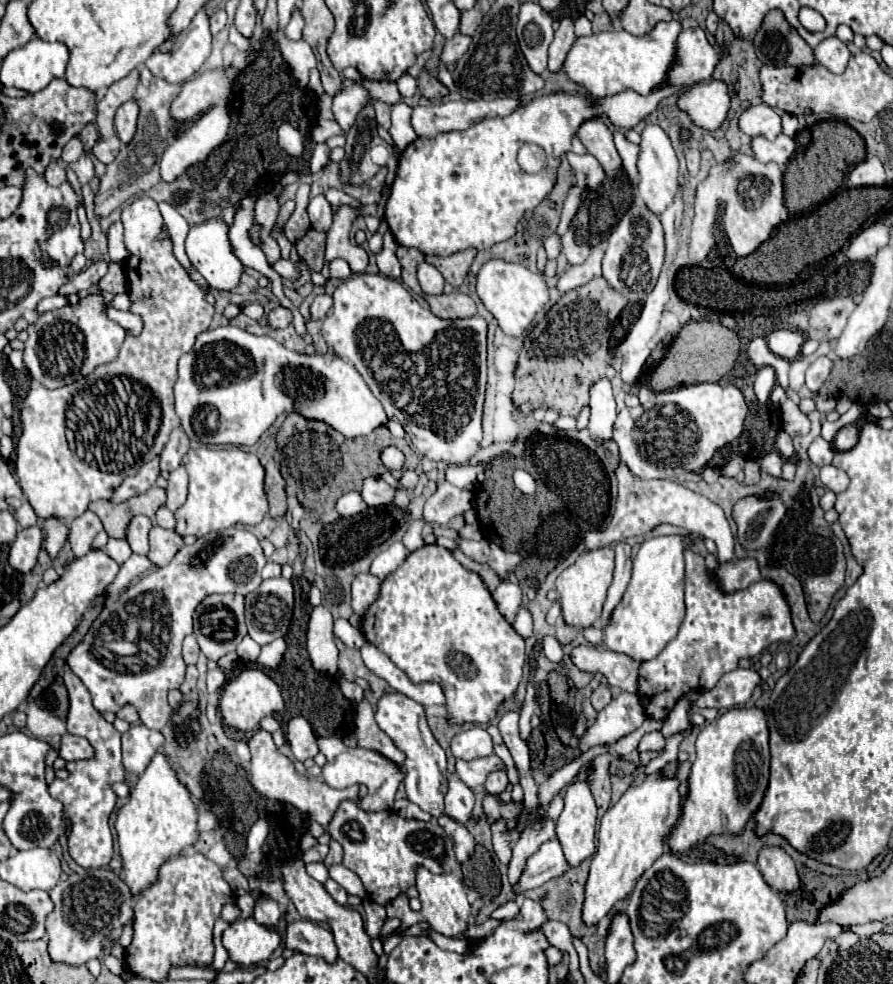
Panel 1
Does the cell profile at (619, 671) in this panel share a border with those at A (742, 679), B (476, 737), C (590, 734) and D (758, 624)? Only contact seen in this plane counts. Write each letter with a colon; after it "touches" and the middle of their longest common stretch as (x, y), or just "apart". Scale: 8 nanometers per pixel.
A: apart
B: apart
C: touches (629, 692)
D: touches (637, 677)

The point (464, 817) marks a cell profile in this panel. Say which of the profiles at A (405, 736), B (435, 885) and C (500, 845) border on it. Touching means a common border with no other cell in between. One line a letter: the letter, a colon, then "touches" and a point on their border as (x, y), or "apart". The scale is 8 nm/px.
A: touches (445, 794)
B: apart
C: apart

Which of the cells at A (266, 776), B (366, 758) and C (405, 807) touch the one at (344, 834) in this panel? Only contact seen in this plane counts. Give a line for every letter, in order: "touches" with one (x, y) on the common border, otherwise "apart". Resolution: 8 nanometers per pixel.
A: touches (337, 808)
B: touches (370, 811)
C: touches (410, 818)

